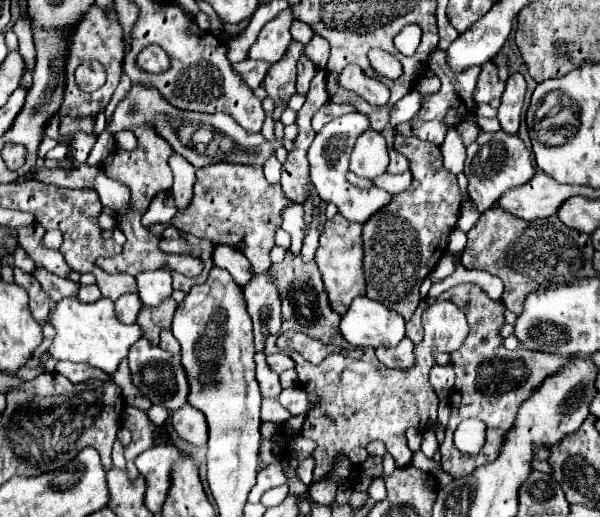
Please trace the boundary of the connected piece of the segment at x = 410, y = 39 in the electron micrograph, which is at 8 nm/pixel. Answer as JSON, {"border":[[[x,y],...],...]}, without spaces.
{"border":[[[417,24],[413,26],[405,26],[397,36],[395,36],[395,48],[403,54],[403,56],[413,56],[417,46],[421,42],[421,28]]]}

